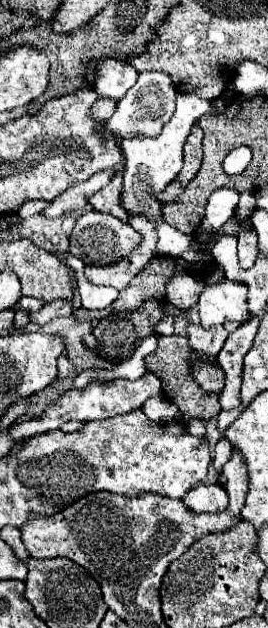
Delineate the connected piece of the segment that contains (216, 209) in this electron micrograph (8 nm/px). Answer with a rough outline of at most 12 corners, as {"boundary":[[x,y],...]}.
{"boundary":[[233,187],[213,191],[201,229],[221,229],[239,201]]}

